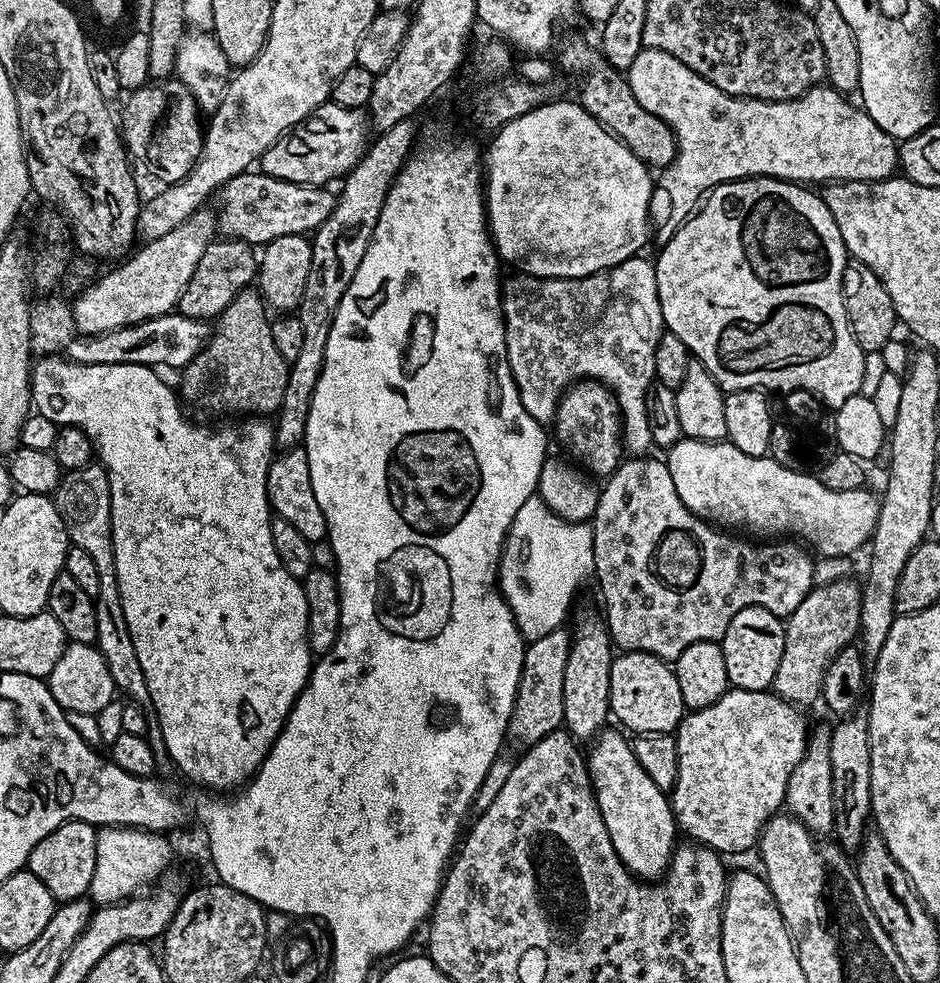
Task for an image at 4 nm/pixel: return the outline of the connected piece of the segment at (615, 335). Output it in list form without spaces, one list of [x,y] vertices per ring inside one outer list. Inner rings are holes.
[[[637,254],[613,268],[569,280],[560,280],[557,276],[515,274],[503,281],[500,293],[506,330],[506,354],[512,377],[518,386],[518,398],[522,398],[526,414],[530,414],[530,418],[539,424],[551,425],[556,417],[556,408],[569,387],[586,379],[600,381],[616,397],[623,419],[622,444],[636,458],[643,457],[647,453],[644,451],[653,447],[650,426],[646,422],[644,395],[655,381],[654,350],[658,350],[660,336],[666,331],[662,306],[658,302],[656,265],[651,259],[644,258]]]

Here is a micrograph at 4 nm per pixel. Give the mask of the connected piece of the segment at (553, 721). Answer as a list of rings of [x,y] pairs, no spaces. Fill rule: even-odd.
[[[558,627],[545,637],[531,641],[525,647],[522,674],[507,735],[511,741],[520,740],[524,748],[533,746],[546,734],[557,731],[563,725],[562,682],[565,681],[566,660],[571,648],[571,635],[565,630]]]

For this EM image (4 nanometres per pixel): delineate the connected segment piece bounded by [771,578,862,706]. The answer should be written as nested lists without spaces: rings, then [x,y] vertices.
[[[852,578],[813,587],[808,596],[802,598],[802,606],[787,616],[782,662],[778,662],[771,686],[771,691],[786,703],[805,706],[821,699],[824,671],[841,650],[857,639],[860,631],[861,591],[861,585],[855,584]]]

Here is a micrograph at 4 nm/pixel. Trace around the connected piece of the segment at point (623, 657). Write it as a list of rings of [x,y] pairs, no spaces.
[[[626,652],[613,659],[608,706],[611,715],[617,716],[625,724],[623,727],[632,734],[675,733],[680,721],[686,715],[682,702],[682,690],[678,690],[678,678],[675,671],[665,661],[645,652]]]

